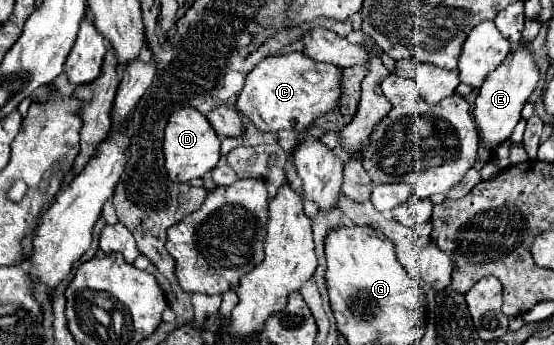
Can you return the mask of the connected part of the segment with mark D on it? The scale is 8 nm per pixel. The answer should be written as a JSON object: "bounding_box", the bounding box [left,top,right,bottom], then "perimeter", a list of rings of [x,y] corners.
{"bounding_box":[164,108,220,182],"perimeter":[[[180,108],[168,118],[164,134],[164,158],[166,172],[172,182],[188,182],[192,178],[204,178],[220,160],[220,140],[208,120],[196,108]]]}

